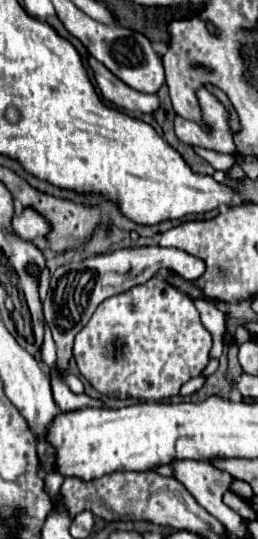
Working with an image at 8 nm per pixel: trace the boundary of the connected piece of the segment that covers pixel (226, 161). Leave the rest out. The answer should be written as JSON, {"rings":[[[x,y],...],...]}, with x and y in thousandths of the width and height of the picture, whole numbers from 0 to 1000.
{"rings":[[[756,273],[756,280],[764,280],[764,288],[779,288],[787,295],[802,295],[833,314],[895,314],[903,306],[911,306],[911,295],[895,291],[895,288],[849,288],[849,284],[833,284],[833,280],[802,280],[802,276],[771,276],[771,273]]]}

